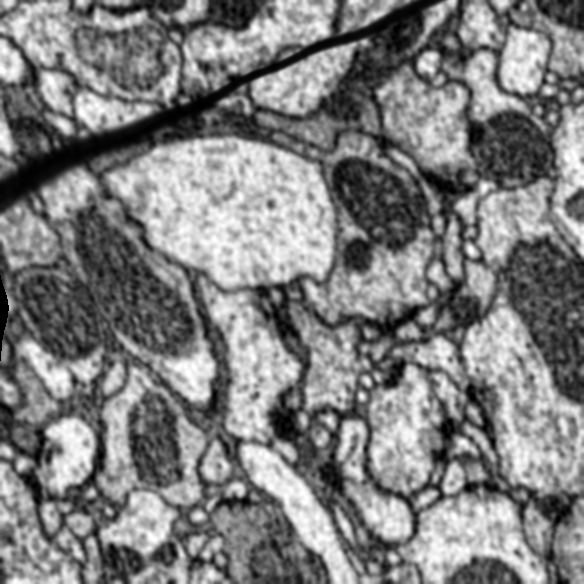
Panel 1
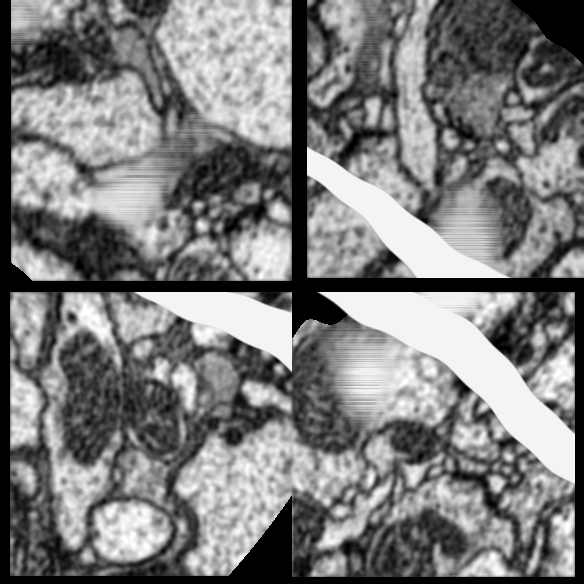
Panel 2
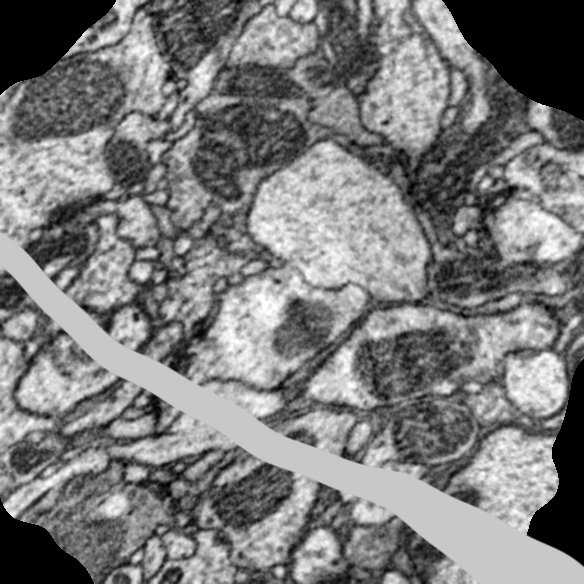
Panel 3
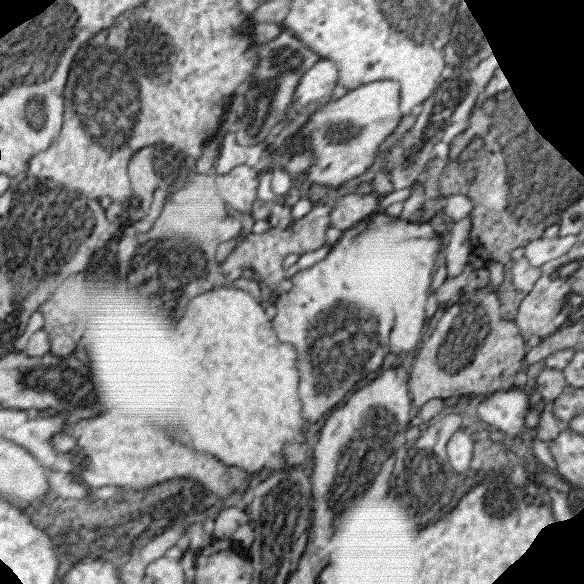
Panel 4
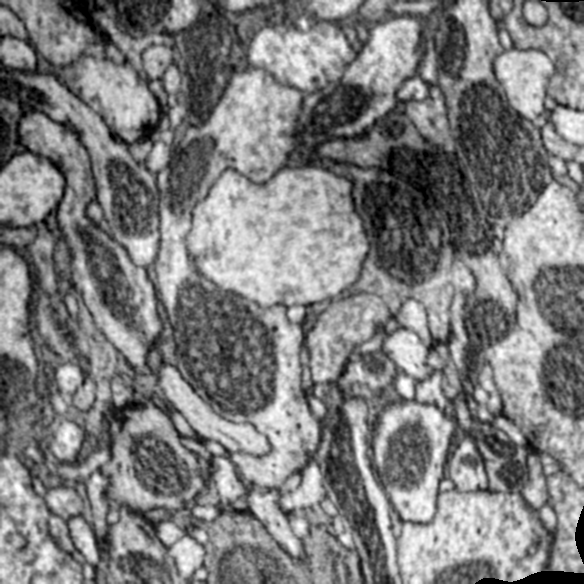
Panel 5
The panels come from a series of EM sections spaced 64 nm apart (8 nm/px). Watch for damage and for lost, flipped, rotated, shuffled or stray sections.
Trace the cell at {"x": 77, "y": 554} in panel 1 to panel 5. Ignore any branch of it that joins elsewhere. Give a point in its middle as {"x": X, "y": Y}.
{"x": 59, "y": 528}

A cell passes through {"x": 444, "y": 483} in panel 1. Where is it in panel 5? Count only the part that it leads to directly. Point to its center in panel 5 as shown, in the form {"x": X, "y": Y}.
{"x": 467, "y": 468}

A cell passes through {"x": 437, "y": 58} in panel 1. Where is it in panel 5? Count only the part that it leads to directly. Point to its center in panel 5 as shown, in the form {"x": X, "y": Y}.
{"x": 416, "y": 90}

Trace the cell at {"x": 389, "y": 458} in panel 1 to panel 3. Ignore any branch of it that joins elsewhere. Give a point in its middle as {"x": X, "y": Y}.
{"x": 102, "y": 283}

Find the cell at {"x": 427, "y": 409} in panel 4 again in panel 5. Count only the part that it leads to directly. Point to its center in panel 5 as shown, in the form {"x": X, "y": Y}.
{"x": 122, "y": 395}

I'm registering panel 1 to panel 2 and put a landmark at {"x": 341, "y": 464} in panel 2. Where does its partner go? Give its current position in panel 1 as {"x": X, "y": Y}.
{"x": 503, "y": 242}

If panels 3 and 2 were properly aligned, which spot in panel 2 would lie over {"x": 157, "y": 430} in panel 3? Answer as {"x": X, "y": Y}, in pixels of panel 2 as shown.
{"x": 401, "y": 126}

